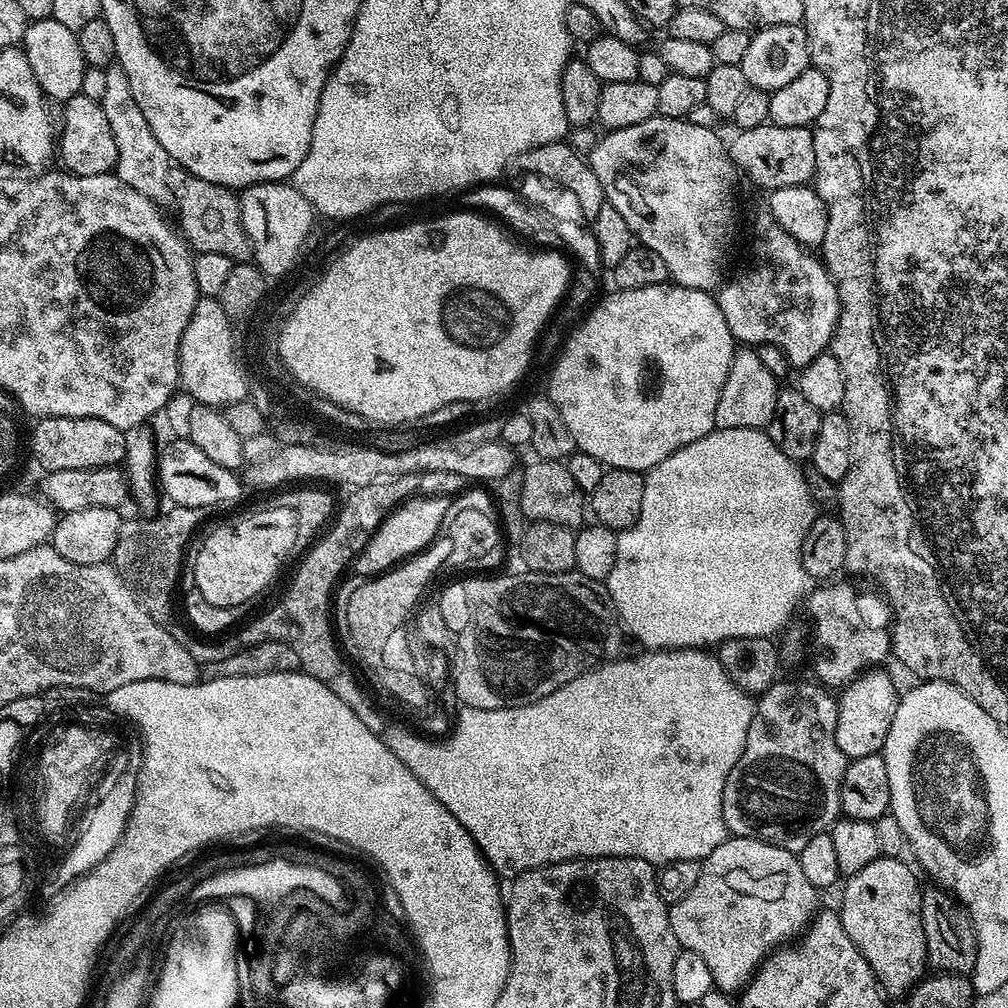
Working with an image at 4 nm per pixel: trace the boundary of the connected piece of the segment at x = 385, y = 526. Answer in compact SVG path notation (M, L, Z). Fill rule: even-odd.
M417 495L409 498L398 508L393 508L389 516L385 516L380 527L368 539L368 545L360 551L354 561L354 569L360 578L379 576L389 568L408 559L409 556L423 552L433 540L441 535L450 515L450 500L447 496Z

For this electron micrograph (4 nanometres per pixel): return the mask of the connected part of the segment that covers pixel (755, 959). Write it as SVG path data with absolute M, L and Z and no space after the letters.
M729 835L709 856L704 857L694 890L669 907L668 921L677 945L706 961L713 985L719 991L736 994L747 988L769 953L791 941L788 940L791 936L799 937L812 923L818 912L816 896L818 889L810 886L810 881L802 874L797 853L754 838Z

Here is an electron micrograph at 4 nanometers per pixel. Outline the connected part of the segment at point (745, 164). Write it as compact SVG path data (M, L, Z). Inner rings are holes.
M771 122L745 128L735 133L736 141L730 144L732 163L763 190L808 184L816 174L812 133L811 127L778 126Z

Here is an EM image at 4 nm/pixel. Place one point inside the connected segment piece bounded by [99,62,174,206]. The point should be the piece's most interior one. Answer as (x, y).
(141, 162)

